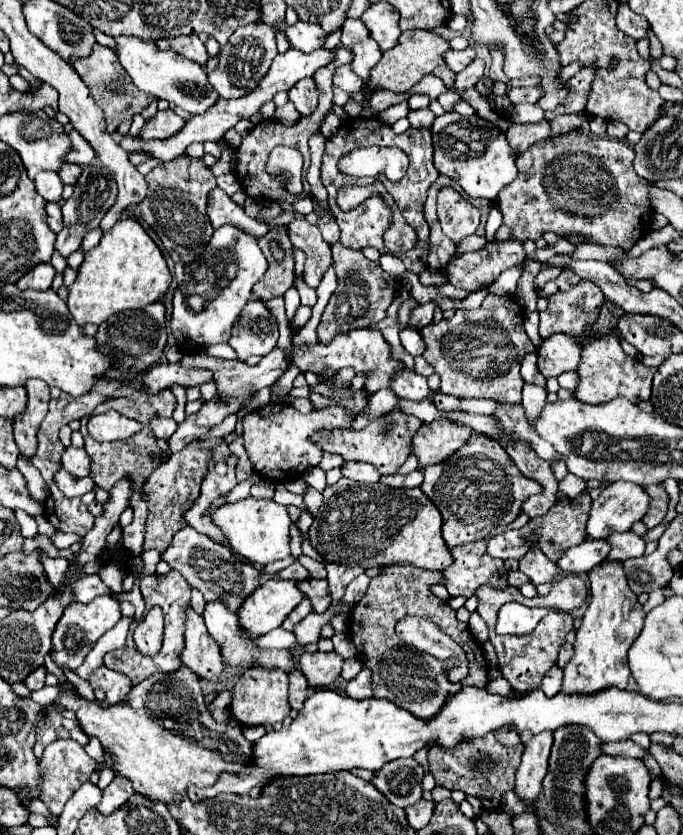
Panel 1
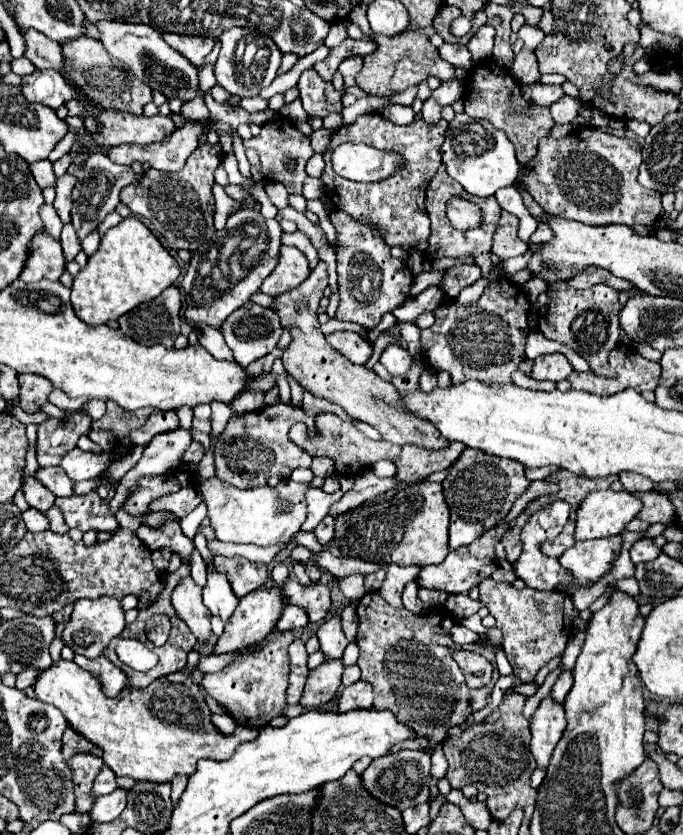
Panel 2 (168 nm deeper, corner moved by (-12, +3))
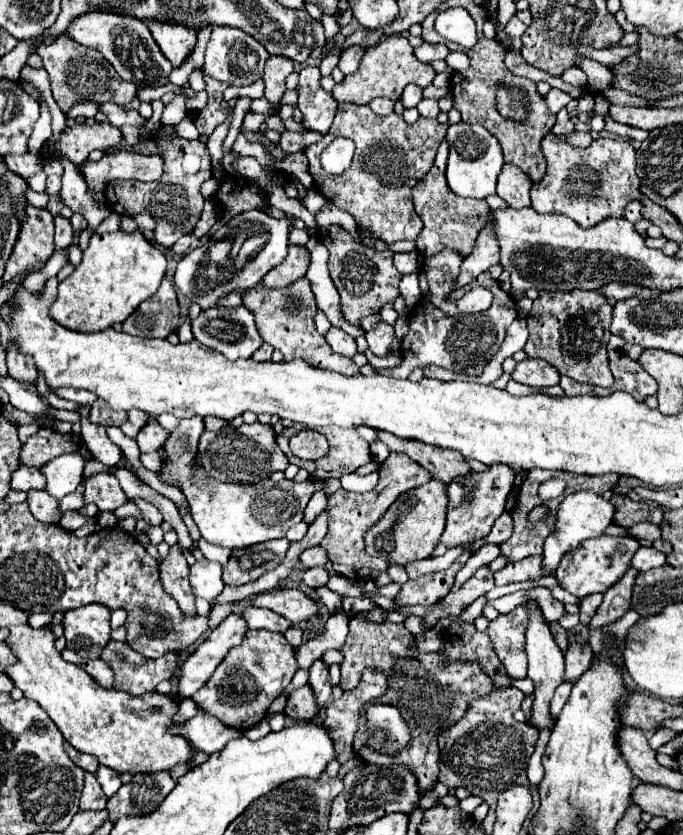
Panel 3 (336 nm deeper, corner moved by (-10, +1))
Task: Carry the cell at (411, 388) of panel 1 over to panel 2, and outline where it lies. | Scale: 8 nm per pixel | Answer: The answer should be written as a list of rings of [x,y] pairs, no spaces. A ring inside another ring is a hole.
[[[390,344],[384,352],[380,362],[384,364],[384,368],[392,374],[392,376],[406,376],[410,372],[412,366],[412,356],[408,354],[408,350],[400,348],[398,344]]]

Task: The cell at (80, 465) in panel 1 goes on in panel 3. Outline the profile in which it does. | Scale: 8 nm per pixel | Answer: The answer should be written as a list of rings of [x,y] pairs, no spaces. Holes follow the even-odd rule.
[[[64,454],[60,458],[54,458],[52,462],[44,464],[40,472],[46,478],[46,492],[54,498],[62,498],[78,488],[84,476],[84,458],[78,454]]]

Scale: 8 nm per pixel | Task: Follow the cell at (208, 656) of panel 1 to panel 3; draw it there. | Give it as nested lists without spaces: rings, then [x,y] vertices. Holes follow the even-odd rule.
[[[174,544],[168,556],[158,560],[158,574],[164,590],[178,602],[184,614],[196,614],[194,608],[194,594],[188,582],[188,562],[180,544]]]

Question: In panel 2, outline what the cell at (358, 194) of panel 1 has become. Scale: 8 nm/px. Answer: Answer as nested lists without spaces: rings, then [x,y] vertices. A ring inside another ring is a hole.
[[[332,212],[330,220],[338,232],[338,284],[340,284],[340,306],[336,310],[338,320],[358,322],[366,328],[374,328],[382,314],[398,308],[408,296],[414,274],[406,264],[390,256],[388,244],[376,226],[360,222],[346,212]]]

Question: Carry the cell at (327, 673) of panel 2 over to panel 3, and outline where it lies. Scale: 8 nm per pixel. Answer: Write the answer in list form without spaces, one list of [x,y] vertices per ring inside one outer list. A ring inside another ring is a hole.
[[[302,686],[294,690],[286,700],[284,714],[288,714],[288,718],[292,720],[312,720],[316,712],[318,708],[316,708],[316,700],[310,686]]]

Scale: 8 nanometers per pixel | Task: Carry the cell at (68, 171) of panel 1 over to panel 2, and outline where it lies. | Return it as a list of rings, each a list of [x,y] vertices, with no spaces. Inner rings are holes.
[[[66,172],[64,176],[58,178],[56,182],[56,200],[54,200],[54,208],[60,216],[62,222],[70,222],[70,208],[72,208],[72,188],[76,186],[78,178],[70,172]]]

